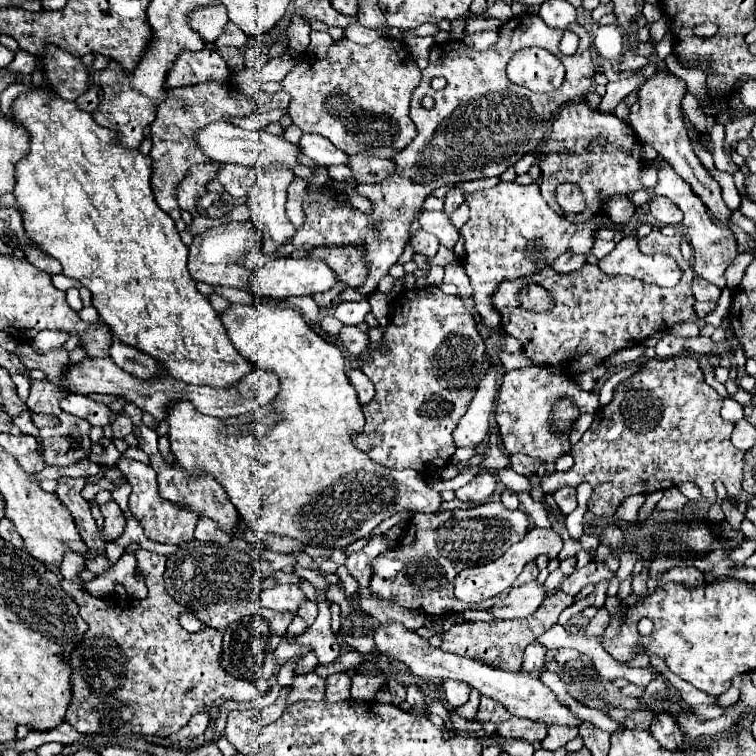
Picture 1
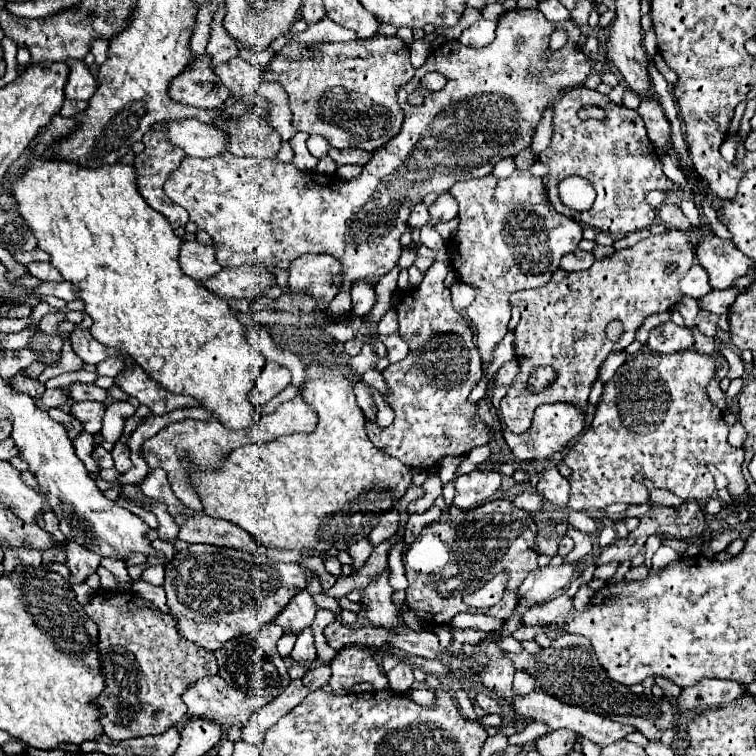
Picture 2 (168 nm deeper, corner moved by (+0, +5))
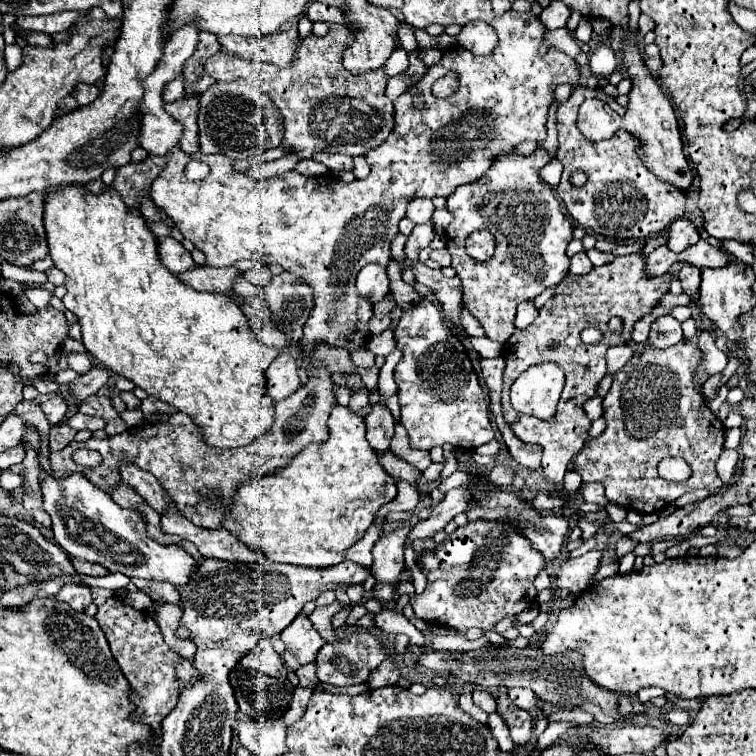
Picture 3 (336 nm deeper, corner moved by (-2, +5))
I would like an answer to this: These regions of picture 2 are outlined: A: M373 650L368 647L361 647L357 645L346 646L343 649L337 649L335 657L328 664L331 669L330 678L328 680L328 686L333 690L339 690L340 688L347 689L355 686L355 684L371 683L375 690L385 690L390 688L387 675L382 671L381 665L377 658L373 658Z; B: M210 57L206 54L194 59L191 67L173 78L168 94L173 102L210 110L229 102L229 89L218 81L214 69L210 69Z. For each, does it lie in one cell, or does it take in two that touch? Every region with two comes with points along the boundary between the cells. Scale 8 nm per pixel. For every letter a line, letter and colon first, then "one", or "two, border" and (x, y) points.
A: one
B: one

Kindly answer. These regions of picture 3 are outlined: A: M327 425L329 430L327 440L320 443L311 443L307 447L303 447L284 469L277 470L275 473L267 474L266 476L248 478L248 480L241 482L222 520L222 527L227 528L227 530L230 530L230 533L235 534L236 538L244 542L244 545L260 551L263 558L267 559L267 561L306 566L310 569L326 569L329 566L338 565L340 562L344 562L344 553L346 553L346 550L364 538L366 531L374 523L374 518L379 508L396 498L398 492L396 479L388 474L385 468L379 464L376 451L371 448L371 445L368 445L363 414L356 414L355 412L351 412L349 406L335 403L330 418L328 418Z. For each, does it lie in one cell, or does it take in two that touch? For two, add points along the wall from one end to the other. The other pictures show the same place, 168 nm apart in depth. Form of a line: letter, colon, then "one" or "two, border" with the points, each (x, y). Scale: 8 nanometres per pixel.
A: one

